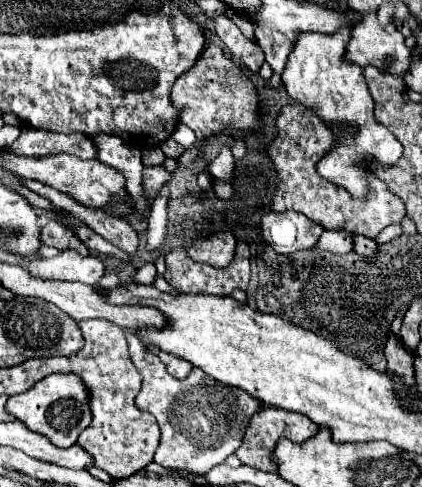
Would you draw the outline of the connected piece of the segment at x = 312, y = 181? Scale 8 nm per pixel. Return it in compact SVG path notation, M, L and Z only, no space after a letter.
M298 103L284 105L276 119L276 129L278 135L266 147L266 153L280 177L270 203L272 211L286 211L286 209L302 211L304 215L308 215L308 219L324 227L324 231L336 229L336 231L346 231L350 235L366 235L372 239L384 227L400 223L400 219L406 215L404 203L396 195L392 195L388 187L374 175L370 175L372 193L370 199L366 201L352 199L350 193L346 193L342 187L332 185L326 179L318 179L316 161L332 147L334 135L328 131L328 127L324 127L322 121L318 121L316 115L306 111L302 105Z

